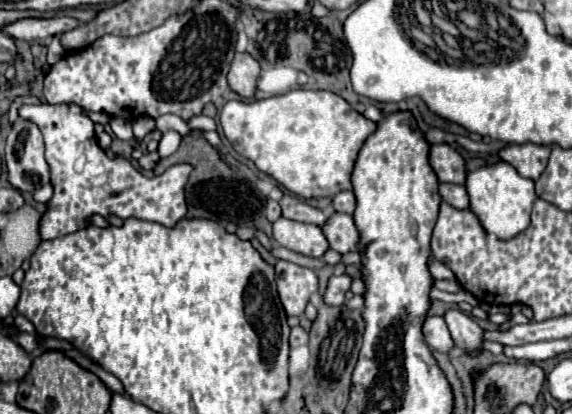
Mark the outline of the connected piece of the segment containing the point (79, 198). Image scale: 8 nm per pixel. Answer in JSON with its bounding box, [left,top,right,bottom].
[18,102,192,240]

